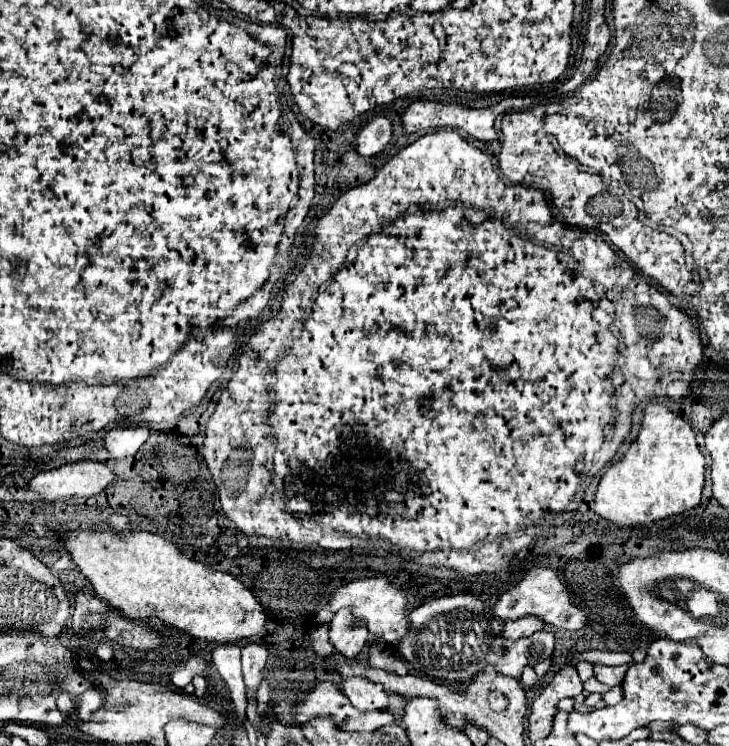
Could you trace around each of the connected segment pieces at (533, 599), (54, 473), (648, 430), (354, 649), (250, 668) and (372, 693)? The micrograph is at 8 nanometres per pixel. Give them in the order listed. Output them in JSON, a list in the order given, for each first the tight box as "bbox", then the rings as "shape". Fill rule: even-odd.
[{"bbox":[492,568,586,630],"shape":[[[530,568],[516,586],[512,586],[508,592],[498,596],[492,612],[494,616],[502,620],[518,620],[522,616],[536,616],[562,630],[580,630],[586,624],[586,614],[580,608],[572,606],[564,584],[558,580],[558,574],[550,568]]]},{"bbox":[28,460,116,502],"shape":[[[78,460],[74,464],[62,464],[54,470],[40,472],[28,482],[28,486],[46,502],[68,502],[76,498],[90,498],[114,480],[116,474],[106,464]]]},{"bbox":[592,404,706,526],"shape":[[[648,404],[636,440],[624,458],[600,478],[592,510],[618,526],[642,526],[670,514],[680,514],[700,502],[706,458],[700,452],[690,420],[662,404]]]},{"bbox":[330,610,370,658],"shape":[[[338,610],[334,614],[330,622],[330,642],[340,654],[354,658],[368,640],[370,632],[366,626],[354,626],[354,622],[350,622],[350,610]]]},{"bbox":[242,644,266,690],"shape":[[[246,644],[242,648],[242,674],[248,690],[256,690],[262,680],[262,670],[266,666],[266,646]]]},{"bbox":[340,678,388,710],"shape":[[[342,678],[340,686],[358,710],[388,708],[388,694],[376,682],[366,682],[366,678]]]}]

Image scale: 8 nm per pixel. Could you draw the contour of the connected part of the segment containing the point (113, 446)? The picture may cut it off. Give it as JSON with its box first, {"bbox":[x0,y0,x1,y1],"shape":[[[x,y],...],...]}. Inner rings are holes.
{"bbox":[106,426,150,458],"shape":[[[128,426],[128,428],[110,428],[106,434],[106,448],[110,450],[112,458],[128,458],[134,456],[140,446],[148,440],[150,430],[144,426]]]}

